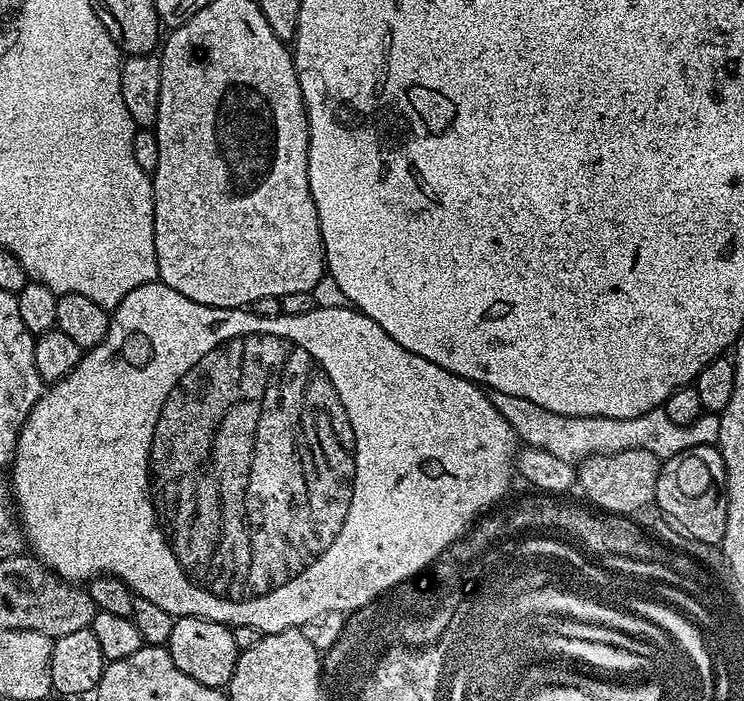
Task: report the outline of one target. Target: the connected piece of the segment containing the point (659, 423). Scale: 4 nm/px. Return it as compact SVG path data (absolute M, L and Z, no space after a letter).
M501 391L489 393L494 408L511 424L517 437L529 447L540 448L562 462L575 465L586 456L622 450L650 450L661 462L670 459L682 450L698 445L715 445L720 439L720 417L715 413L704 413L693 423L682 427L671 422L662 408L647 411L636 418L600 418L594 415L564 415L545 410L526 398L502 394Z

